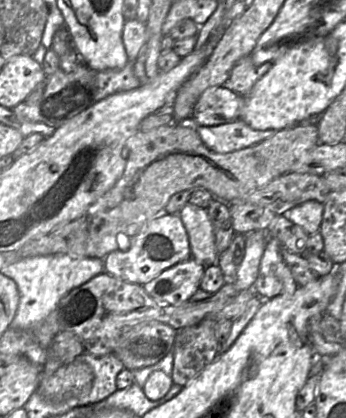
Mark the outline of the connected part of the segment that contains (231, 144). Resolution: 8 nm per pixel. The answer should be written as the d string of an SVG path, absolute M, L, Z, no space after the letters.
M242 119L213 126L196 126L196 130L208 149L222 154L256 145L277 132L273 129L255 130Z

